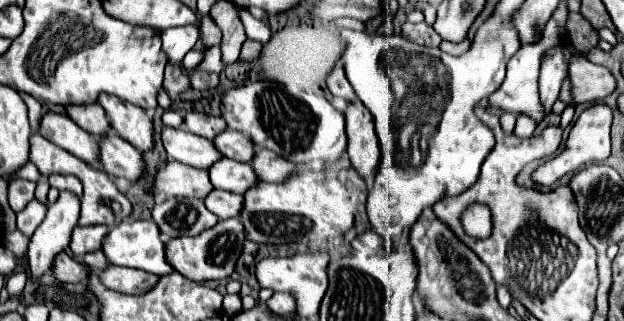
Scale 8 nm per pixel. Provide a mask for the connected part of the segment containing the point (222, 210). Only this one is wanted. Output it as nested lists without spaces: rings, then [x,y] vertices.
[[[214,189],[208,197],[206,197],[206,207],[216,213],[220,219],[228,219],[228,217],[238,217],[242,207],[244,207],[244,195],[236,195],[230,191],[218,191]]]

